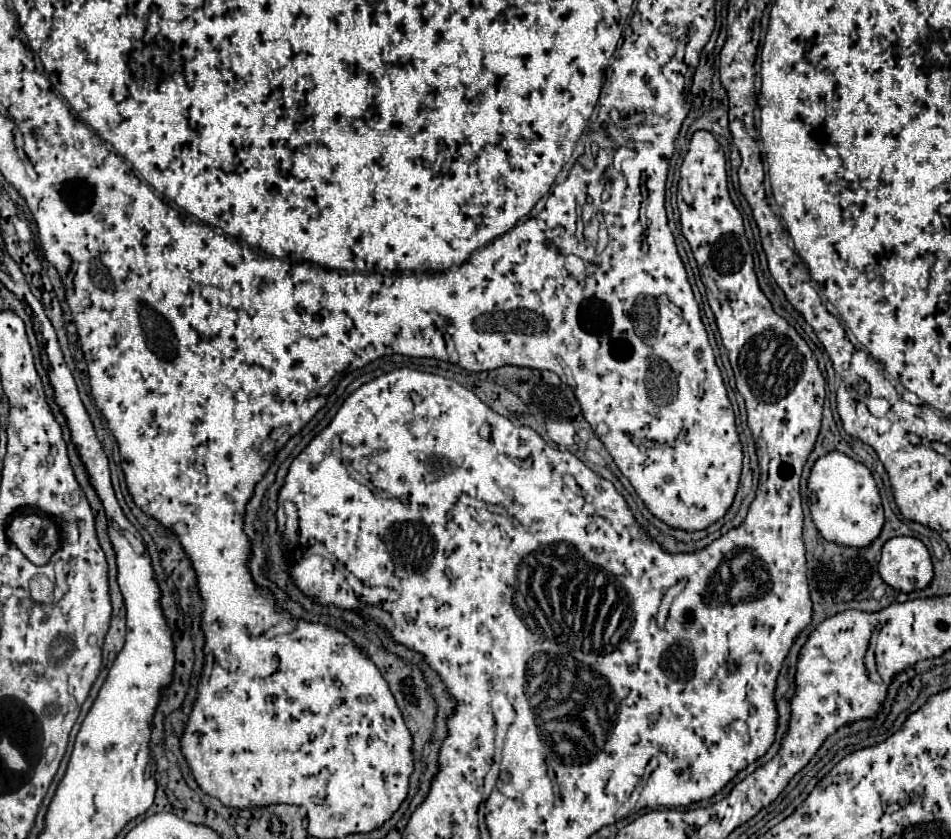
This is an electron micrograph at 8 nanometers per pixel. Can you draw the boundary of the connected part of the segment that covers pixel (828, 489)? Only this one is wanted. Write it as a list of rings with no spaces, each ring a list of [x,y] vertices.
[[[841,451],[819,457],[809,475],[811,517],[827,541],[847,547],[867,547],[881,533],[883,505],[871,471]]]

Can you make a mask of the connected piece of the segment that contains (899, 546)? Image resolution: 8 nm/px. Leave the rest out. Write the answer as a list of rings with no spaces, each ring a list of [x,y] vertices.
[[[893,537],[881,549],[879,575],[897,591],[921,591],[933,579],[931,555],[915,537]]]

